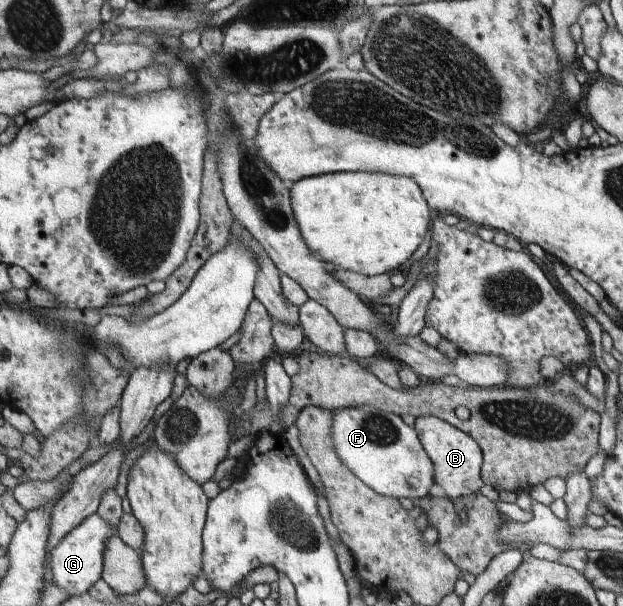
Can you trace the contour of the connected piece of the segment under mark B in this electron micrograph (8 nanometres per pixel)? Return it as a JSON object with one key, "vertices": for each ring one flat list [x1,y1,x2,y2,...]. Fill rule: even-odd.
{"vertices":[[434,416,418,417,415,428,419,435,420,443,434,463,434,483,442,486,449,498,466,499,471,494,487,491,482,477,483,449,464,431,458,427,444,424,444,420]]}

